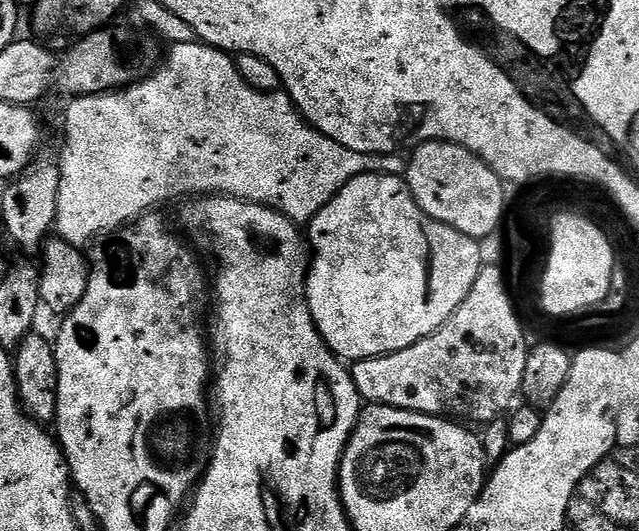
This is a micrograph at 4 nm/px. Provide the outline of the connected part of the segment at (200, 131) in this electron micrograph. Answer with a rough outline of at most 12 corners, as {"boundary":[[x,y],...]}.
{"boundary":[[227,52],[66,107],[57,238],[177,195],[309,224],[405,154],[324,137]]}

